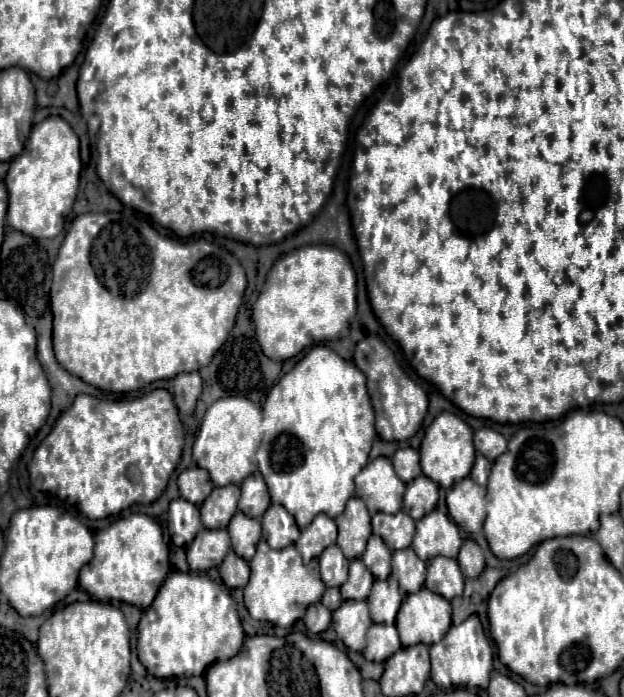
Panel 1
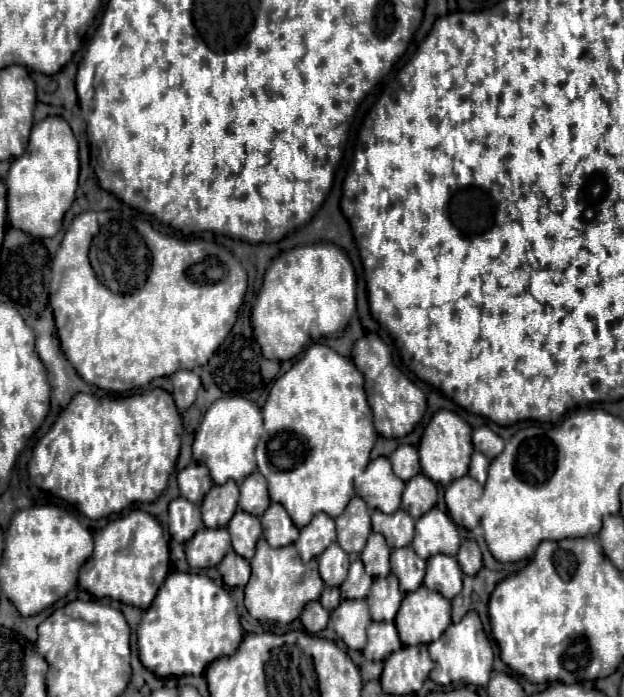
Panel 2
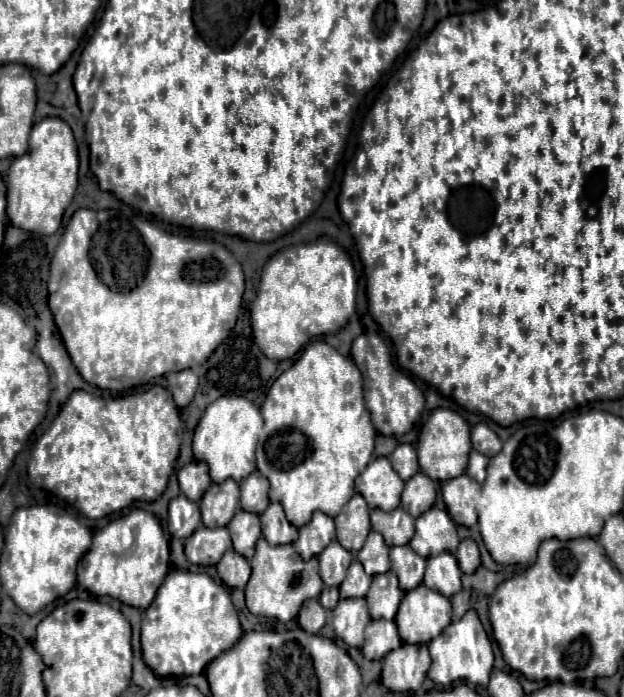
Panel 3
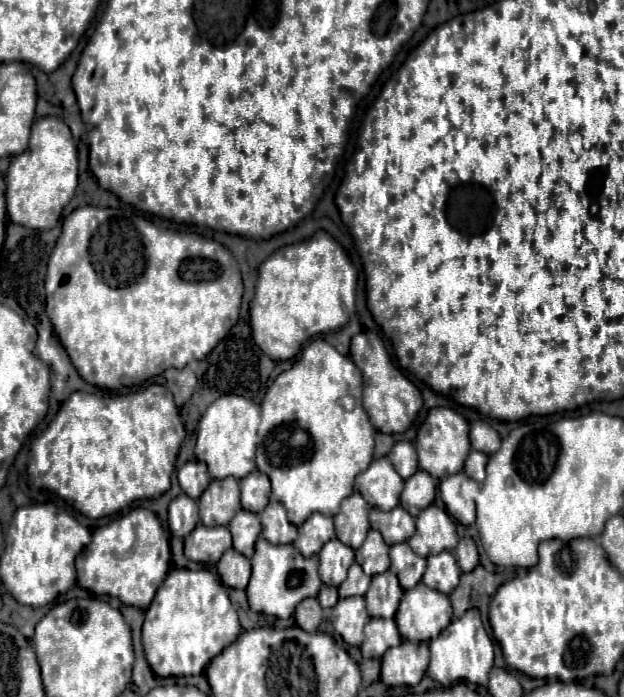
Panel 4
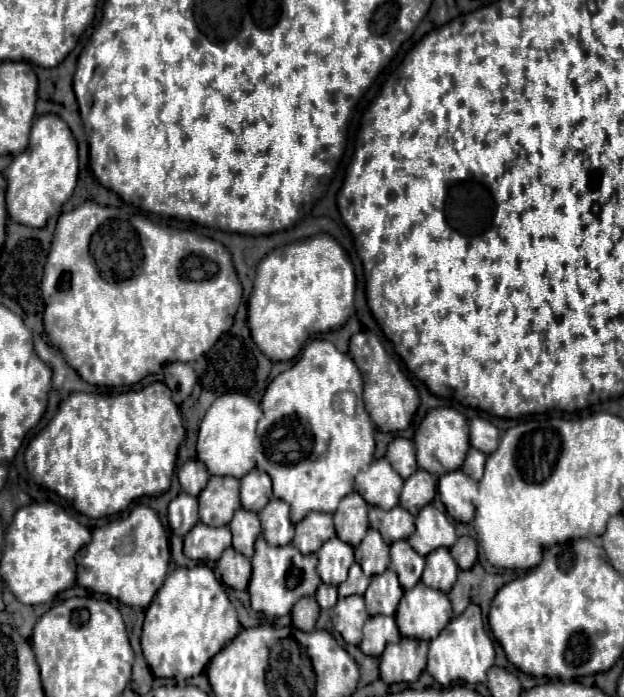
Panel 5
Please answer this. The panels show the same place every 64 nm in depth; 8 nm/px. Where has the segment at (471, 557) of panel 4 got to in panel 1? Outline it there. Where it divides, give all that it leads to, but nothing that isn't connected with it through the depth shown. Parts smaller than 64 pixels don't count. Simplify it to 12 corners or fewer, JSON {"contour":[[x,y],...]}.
{"contour":[[464,540],[456,560],[468,578],[484,570],[484,554],[474,540]]}

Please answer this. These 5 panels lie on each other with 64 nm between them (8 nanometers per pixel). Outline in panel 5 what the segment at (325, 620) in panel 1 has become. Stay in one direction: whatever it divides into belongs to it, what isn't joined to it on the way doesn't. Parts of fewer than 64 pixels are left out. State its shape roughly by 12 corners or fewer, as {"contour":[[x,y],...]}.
{"contour":[[314,596],[300,598],[292,608],[292,624],[312,632],[320,606]]}

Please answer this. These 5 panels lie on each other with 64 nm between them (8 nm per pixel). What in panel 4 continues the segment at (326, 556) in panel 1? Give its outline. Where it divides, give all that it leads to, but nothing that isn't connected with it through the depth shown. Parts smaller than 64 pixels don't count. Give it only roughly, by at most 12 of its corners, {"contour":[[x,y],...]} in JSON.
{"contour":[[340,540],[320,550],[320,578],[340,586],[354,562],[354,550]]}

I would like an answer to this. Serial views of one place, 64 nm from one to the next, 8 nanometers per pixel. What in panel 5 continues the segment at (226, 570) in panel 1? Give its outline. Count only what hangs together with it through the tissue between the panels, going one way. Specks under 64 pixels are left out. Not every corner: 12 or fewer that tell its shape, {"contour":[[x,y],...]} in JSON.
{"contour":[[228,548],[216,562],[226,586],[246,590],[251,561]]}

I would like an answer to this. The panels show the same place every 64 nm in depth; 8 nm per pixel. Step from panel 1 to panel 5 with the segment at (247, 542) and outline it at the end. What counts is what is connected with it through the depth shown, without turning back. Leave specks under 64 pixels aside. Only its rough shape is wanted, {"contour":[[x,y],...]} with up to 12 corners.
{"contour":[[240,508],[228,526],[232,546],[252,558],[258,514]]}

